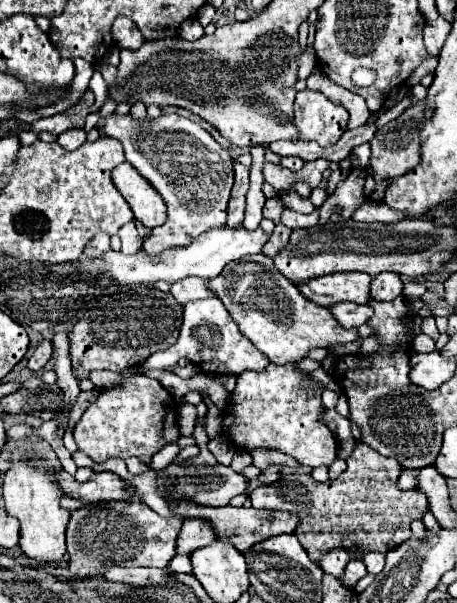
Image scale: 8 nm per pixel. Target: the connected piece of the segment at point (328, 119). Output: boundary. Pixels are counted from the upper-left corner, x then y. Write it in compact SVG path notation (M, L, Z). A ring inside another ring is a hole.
M302 90L294 100L292 122L300 140L316 140L320 146L332 146L346 132L348 112L320 92Z

